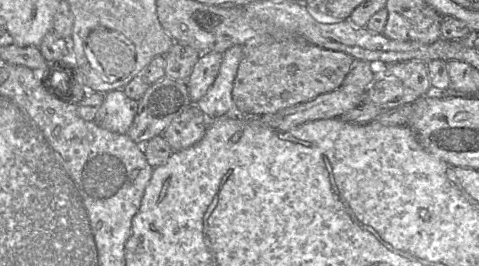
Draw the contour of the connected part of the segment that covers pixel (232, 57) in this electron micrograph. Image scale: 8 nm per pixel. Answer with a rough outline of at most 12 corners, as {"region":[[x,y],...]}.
{"region":[[242,45],[223,53],[197,108],[208,120],[235,112],[232,90]]}

